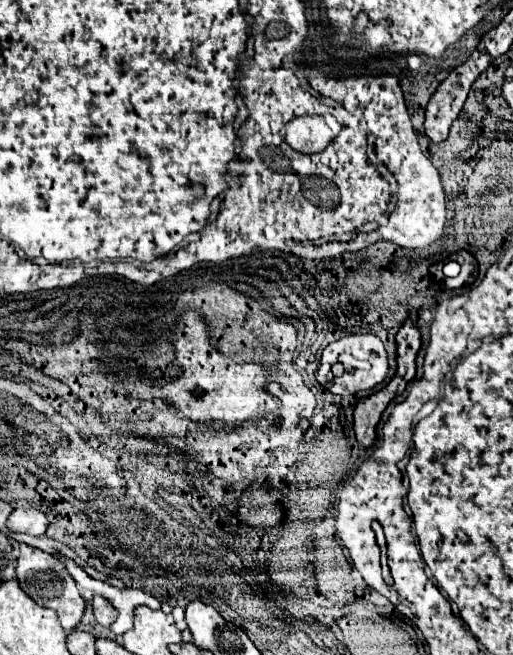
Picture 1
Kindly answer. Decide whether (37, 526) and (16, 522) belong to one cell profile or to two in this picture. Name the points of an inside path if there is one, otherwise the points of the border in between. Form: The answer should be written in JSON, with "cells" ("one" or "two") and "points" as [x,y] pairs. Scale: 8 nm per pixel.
{"cells":"one","points":[[28,519]]}

